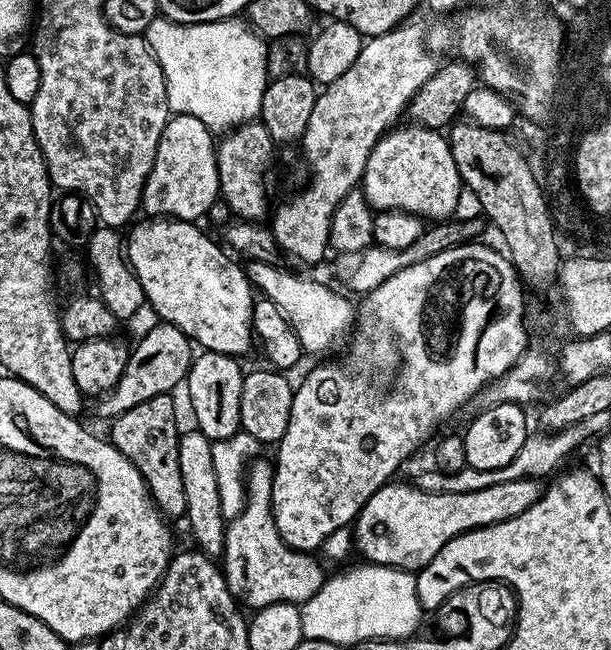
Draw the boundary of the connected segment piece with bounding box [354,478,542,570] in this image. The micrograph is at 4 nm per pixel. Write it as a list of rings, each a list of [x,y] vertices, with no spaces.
[[[539,479],[502,482],[473,492],[427,492],[415,483],[383,484],[362,506],[354,521],[354,548],[369,564],[385,564],[391,568],[419,570],[430,558],[458,534],[482,526],[497,524],[522,514],[542,491]]]

